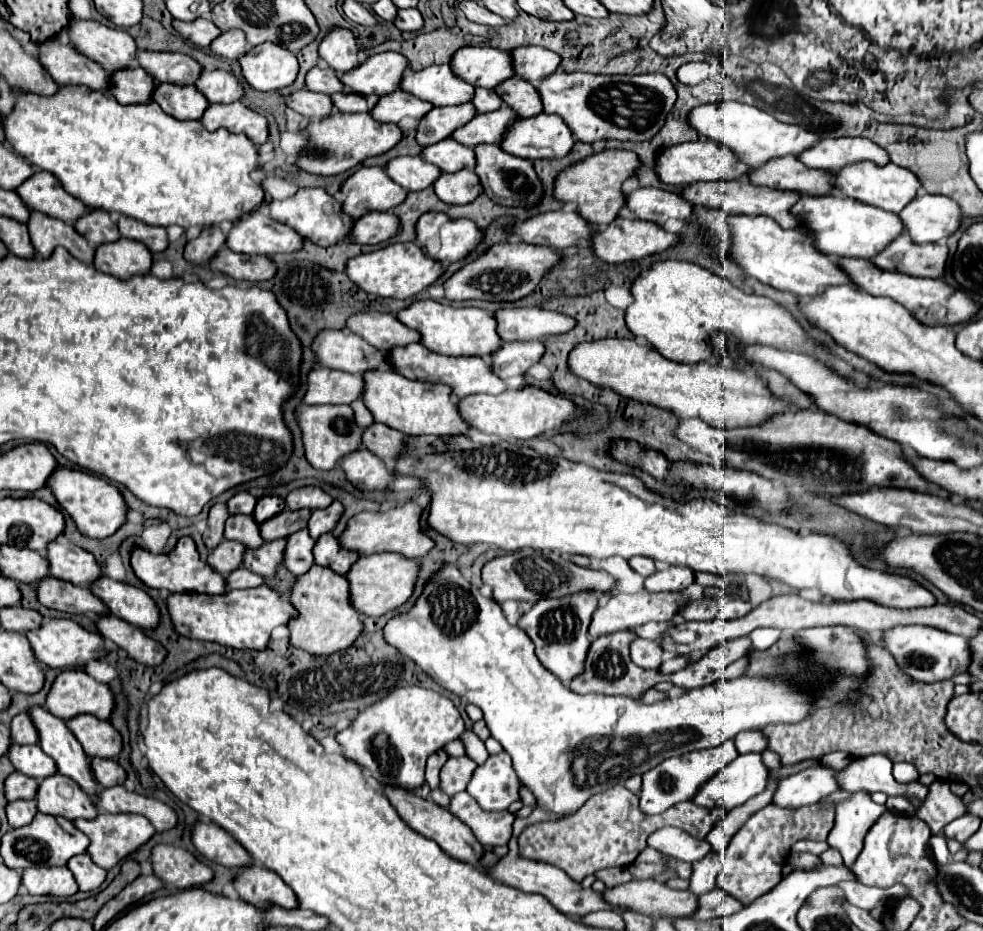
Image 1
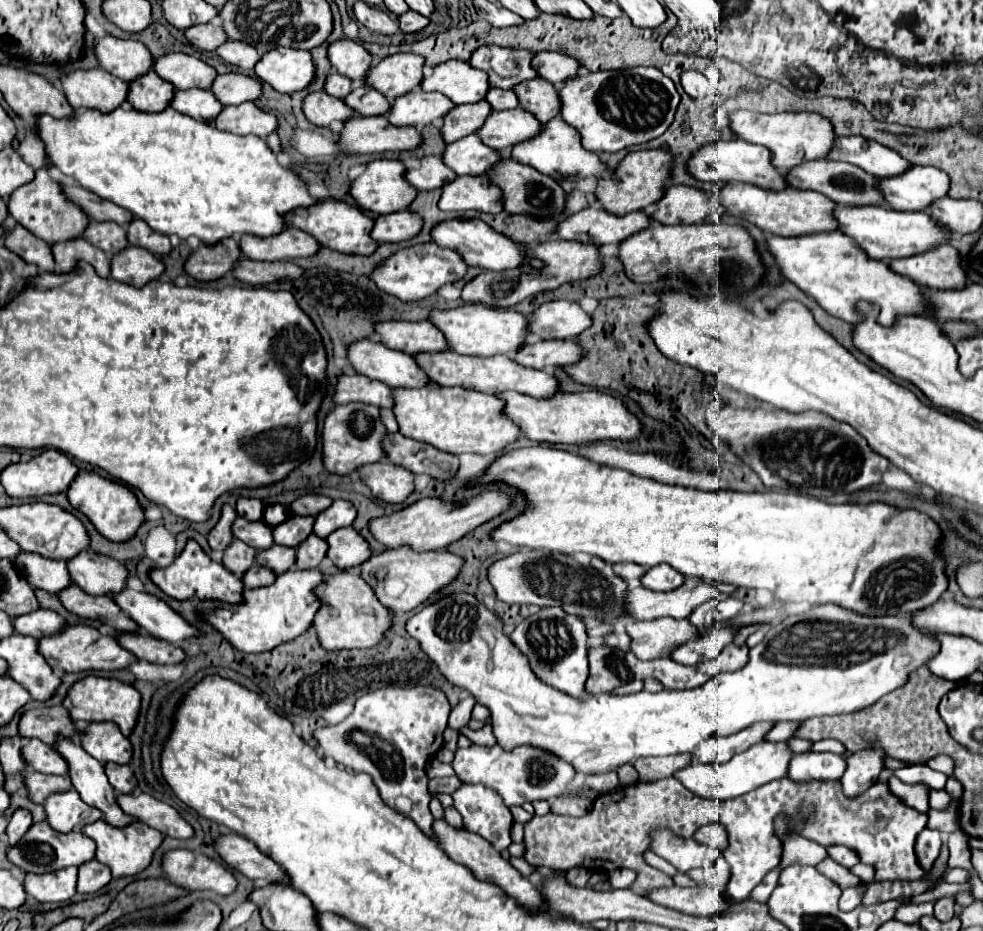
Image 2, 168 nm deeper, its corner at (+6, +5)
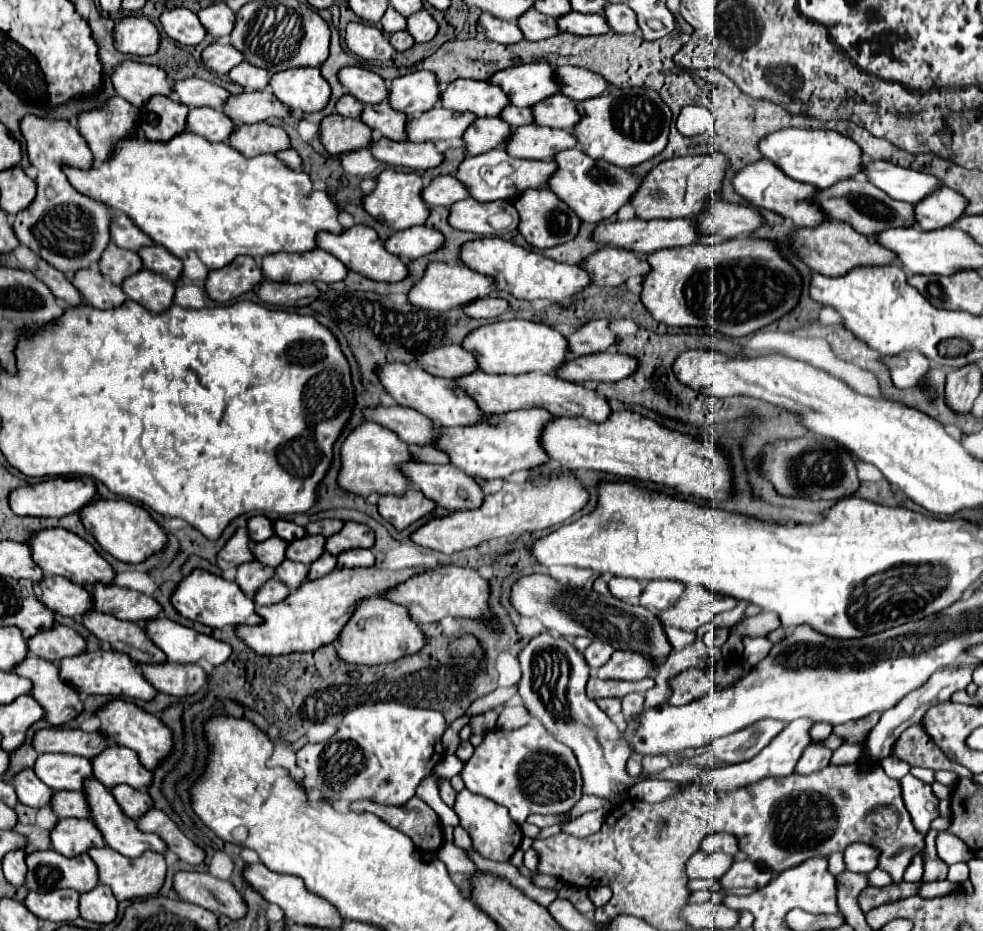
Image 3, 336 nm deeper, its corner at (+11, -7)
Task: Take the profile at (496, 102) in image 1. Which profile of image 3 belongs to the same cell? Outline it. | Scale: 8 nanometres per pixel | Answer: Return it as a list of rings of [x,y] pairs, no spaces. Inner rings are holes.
[[[510,105],[502,115],[500,115],[504,121],[508,121],[508,125],[512,127],[522,127],[522,125],[530,125],[534,123],[534,115],[532,115],[532,109],[520,109],[520,107],[514,107]]]

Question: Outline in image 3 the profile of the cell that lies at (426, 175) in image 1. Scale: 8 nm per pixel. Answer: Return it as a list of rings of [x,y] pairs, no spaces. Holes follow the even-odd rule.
[[[440,175],[424,189],[422,197],[430,207],[436,207],[436,205],[450,207],[456,201],[470,197],[470,193],[468,193],[466,185],[460,183],[454,175]]]

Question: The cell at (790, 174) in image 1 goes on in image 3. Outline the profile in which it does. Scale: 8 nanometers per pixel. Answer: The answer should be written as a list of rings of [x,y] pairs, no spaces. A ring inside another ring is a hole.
[[[858,179],[840,181],[840,183],[832,185],[832,189],[822,189],[814,197],[814,201],[824,211],[828,211],[830,217],[834,217],[836,221],[850,223],[854,229],[860,229],[860,233],[864,233],[868,239],[876,239],[876,233],[882,233],[884,229],[890,229],[890,227],[912,227],[912,225],[916,225],[912,203],[892,199],[888,193],[884,193],[882,189],[872,185],[870,181],[858,181]]]

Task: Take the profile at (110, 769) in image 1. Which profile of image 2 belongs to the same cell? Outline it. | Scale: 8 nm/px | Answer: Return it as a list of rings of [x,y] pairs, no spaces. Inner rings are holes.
[[[107,763],[105,765],[105,773],[109,777],[109,783],[111,787],[117,791],[117,793],[131,793],[137,785],[137,779],[131,771],[129,765],[117,765],[117,763]]]

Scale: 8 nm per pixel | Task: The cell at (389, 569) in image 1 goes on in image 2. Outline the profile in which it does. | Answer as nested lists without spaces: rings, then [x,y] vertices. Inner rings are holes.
[[[399,547],[399,549],[385,549],[379,555],[371,555],[359,569],[359,577],[369,581],[371,589],[375,591],[377,599],[391,611],[411,611],[417,605],[421,605],[429,595],[439,591],[443,585],[451,583],[455,575],[459,573],[463,565],[463,559],[449,553],[449,551],[427,551],[427,553],[417,553],[409,547]]]

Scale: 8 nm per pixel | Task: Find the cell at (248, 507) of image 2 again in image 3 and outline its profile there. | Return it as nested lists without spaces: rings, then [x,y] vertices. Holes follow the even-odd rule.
[[[256,515],[248,521],[248,533],[256,543],[260,543],[260,541],[266,541],[274,535],[274,525],[264,515]]]

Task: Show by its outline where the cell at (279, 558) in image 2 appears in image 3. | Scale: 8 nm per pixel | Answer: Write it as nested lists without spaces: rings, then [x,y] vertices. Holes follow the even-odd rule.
[[[284,561],[284,565],[276,567],[276,577],[288,585],[288,589],[296,591],[306,579],[308,579],[308,565],[304,563],[294,563],[294,561]]]

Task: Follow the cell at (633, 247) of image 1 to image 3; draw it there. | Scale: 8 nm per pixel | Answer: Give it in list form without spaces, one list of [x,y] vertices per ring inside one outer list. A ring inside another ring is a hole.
[[[736,237],[720,243],[696,243],[676,249],[660,249],[648,255],[652,271],[644,277],[642,303],[652,317],[668,327],[702,327],[714,329],[726,337],[750,335],[784,315],[788,315],[802,295],[802,277],[798,269],[786,261],[776,241],[756,237]]]

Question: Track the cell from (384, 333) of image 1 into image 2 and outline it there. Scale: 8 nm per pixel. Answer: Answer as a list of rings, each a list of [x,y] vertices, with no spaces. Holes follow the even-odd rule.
[[[379,321],[375,323],[375,333],[381,337],[381,343],[389,349],[403,351],[407,355],[419,353],[419,351],[445,351],[445,337],[441,337],[441,331],[437,331],[435,325],[429,325],[429,321]]]

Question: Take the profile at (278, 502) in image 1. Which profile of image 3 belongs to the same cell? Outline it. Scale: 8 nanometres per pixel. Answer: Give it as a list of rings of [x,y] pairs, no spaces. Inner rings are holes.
[[[284,519],[276,521],[274,523],[274,529],[276,529],[276,535],[282,537],[284,541],[288,541],[288,543],[306,535],[306,529],[304,527],[300,527],[300,525],[292,523],[292,521],[284,521]]]

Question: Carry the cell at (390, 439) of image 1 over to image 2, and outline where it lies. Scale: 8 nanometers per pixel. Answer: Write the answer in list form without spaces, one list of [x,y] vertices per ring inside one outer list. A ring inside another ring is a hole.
[[[387,433],[383,437],[383,451],[391,463],[415,475],[427,473],[435,479],[451,479],[459,467],[455,455],[443,453],[429,443],[403,437],[401,433]]]

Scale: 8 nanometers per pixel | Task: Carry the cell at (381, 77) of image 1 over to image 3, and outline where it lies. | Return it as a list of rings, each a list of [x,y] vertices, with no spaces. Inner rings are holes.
[[[416,71],[392,81],[390,105],[408,113],[408,117],[420,117],[440,101],[438,79],[432,71]]]

